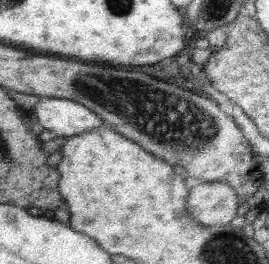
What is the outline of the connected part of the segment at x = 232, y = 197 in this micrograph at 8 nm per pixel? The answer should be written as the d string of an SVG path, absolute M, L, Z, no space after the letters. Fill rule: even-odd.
M202 182L190 190L187 208L207 226L228 225L238 215L239 194L227 182Z

